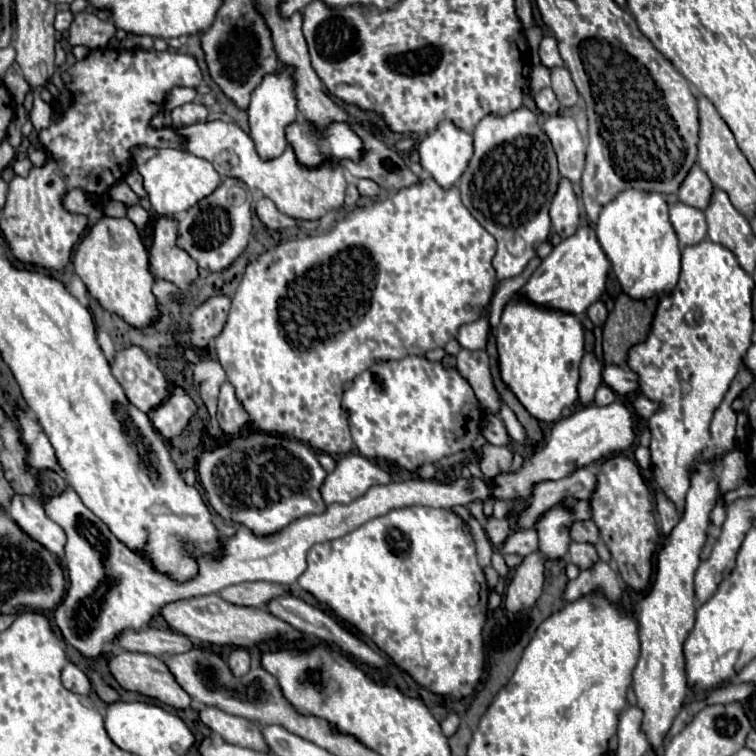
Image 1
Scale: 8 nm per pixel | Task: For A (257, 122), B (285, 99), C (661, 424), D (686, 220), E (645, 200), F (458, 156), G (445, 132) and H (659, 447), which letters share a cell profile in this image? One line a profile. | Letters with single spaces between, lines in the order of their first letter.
A B
C H
D
E
F G

